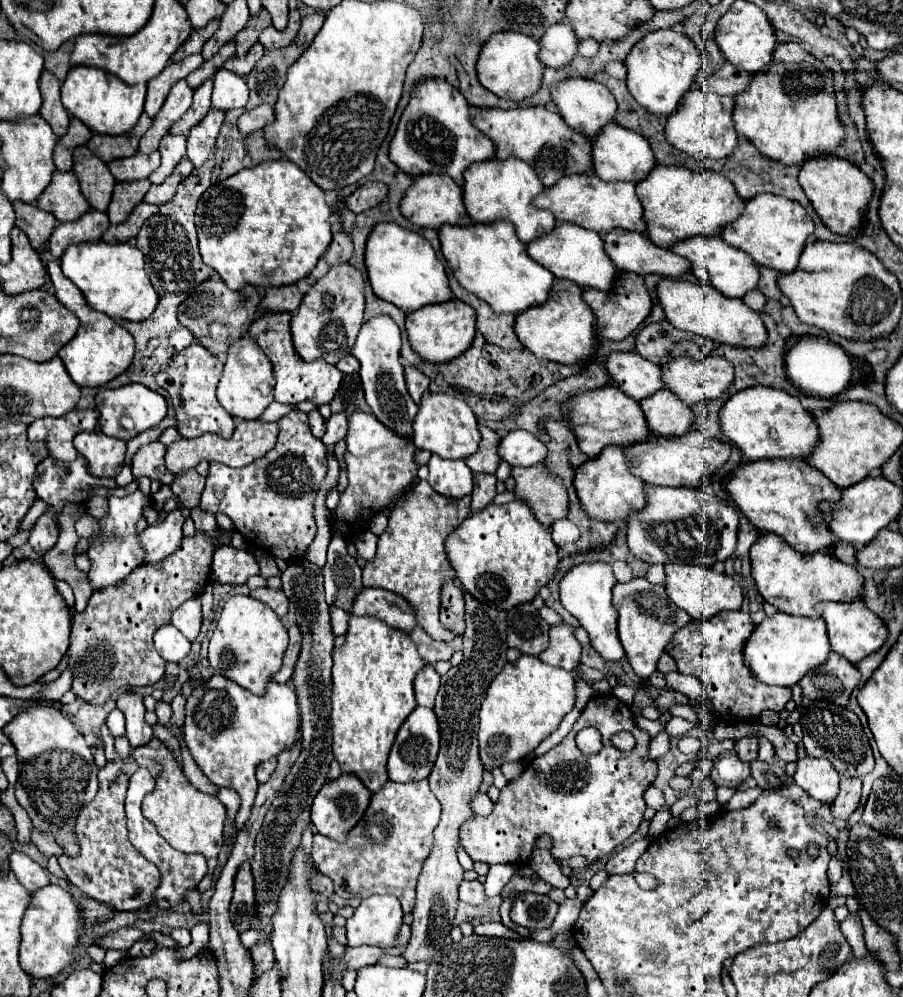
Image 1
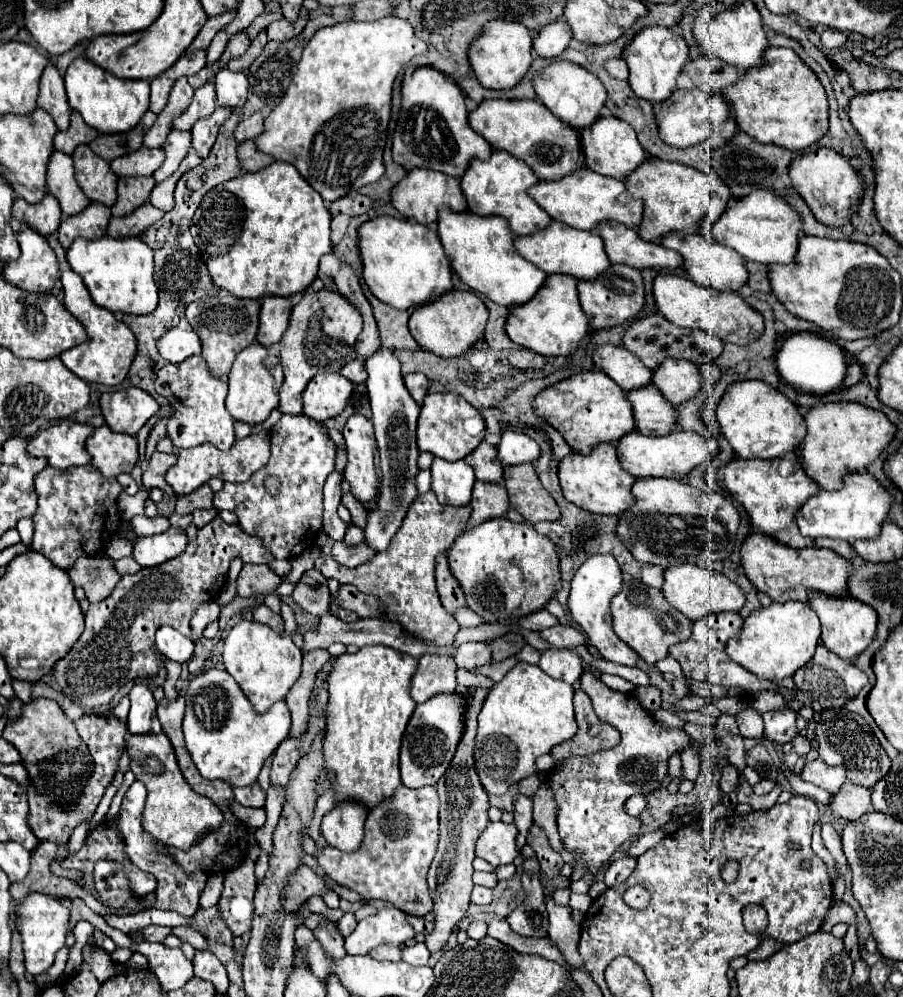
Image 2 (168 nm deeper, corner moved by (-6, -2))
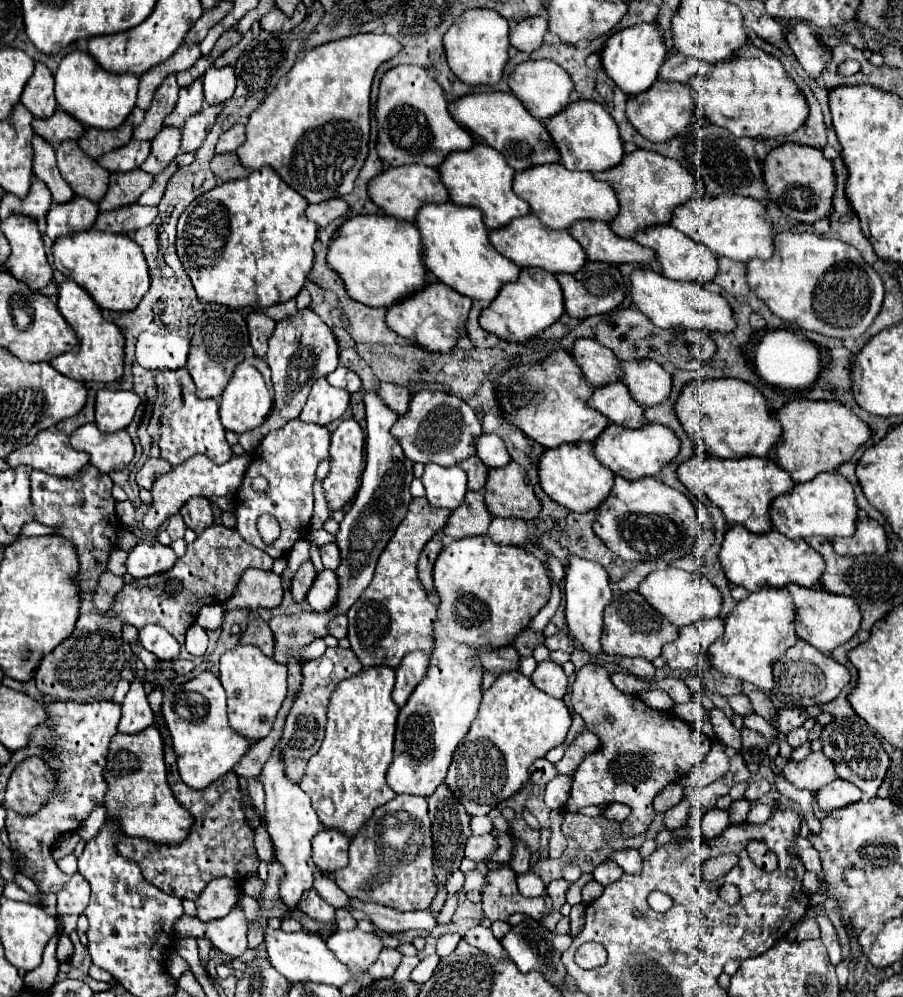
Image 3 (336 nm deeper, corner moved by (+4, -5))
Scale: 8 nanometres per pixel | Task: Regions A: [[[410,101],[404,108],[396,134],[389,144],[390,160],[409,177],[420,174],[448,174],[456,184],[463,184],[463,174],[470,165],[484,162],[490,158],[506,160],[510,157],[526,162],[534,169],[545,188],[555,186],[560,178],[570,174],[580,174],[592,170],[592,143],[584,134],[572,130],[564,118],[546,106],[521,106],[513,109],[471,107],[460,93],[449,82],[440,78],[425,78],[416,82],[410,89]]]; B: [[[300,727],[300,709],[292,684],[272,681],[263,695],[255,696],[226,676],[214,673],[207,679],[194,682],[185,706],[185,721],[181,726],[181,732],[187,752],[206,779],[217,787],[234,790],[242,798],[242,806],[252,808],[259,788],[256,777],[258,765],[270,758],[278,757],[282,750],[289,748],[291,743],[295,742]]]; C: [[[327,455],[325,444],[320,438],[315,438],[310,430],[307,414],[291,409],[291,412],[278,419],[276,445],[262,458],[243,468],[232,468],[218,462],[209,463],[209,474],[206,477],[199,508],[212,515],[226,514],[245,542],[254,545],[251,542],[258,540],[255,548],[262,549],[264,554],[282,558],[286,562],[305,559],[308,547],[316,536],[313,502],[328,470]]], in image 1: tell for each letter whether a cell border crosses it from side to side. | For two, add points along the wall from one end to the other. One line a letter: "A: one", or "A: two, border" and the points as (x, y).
A: two, border (470, 106), (469, 119), (494, 144), (495, 157)
B: one
C: one

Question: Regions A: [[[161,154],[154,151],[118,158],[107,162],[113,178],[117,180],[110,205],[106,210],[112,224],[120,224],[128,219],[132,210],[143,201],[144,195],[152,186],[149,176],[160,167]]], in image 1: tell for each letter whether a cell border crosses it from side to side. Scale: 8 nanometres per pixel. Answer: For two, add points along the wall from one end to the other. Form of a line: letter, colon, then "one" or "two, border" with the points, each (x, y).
A: two, border (148, 178), (132, 180), (117, 181)

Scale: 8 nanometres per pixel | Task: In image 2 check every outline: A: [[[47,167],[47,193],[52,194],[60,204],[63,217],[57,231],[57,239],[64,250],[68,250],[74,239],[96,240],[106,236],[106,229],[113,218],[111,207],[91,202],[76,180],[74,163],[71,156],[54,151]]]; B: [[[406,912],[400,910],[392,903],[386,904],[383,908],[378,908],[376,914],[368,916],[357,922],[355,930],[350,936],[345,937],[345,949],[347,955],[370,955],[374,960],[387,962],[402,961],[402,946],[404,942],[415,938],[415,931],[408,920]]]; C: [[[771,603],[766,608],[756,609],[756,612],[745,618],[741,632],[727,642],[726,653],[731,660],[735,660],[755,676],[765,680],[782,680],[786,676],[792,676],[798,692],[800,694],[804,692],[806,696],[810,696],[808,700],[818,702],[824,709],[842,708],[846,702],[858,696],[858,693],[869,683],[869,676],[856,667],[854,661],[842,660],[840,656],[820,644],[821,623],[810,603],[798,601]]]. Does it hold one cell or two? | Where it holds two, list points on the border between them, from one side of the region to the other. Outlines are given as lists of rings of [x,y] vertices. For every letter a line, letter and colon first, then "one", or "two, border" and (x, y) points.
A: two, border (91, 202), (78, 213), (63, 217)
B: two, border (401, 947), (382, 943), (367, 953)
C: two, border (819, 643), (815, 647), (815, 652), (811, 658), (793, 677)

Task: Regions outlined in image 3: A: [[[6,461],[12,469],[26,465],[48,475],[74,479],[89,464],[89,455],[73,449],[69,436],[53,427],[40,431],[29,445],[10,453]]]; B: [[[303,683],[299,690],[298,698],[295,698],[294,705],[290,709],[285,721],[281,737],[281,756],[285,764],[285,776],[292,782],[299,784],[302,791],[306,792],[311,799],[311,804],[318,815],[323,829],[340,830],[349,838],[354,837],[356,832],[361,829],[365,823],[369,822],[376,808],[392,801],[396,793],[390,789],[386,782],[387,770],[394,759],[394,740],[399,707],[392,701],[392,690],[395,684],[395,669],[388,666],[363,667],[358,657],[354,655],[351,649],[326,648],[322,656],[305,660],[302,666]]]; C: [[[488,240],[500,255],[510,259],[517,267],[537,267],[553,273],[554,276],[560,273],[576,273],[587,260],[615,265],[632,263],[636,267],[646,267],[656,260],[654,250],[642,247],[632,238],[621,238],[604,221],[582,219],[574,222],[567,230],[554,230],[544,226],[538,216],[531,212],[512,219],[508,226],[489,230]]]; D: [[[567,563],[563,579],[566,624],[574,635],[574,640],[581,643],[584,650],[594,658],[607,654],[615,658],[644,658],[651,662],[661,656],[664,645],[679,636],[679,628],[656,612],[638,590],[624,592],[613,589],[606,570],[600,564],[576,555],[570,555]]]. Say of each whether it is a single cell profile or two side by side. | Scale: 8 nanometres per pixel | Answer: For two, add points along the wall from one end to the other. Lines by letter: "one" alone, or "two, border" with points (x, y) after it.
A: one
B: two, border (363, 668), (341, 680), (329, 696), (324, 736), (319, 748), (308, 760), (299, 783)
C: two, border (568, 230), (569, 234), (583, 250), (587, 259)
D: two, border (614, 589), (611, 600), (605, 606), (602, 614), (599, 644), (603, 654)

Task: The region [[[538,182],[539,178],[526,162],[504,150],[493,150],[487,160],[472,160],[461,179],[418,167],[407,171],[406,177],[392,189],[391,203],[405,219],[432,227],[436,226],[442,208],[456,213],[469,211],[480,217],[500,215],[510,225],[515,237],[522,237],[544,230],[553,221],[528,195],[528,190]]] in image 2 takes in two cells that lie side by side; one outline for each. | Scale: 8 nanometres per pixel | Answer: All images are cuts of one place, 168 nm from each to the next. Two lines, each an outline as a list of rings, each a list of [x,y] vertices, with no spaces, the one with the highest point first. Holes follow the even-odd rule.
[[[493,150],[487,160],[472,160],[461,178],[461,189],[469,212],[480,217],[500,215],[510,225],[515,237],[522,237],[544,230],[553,221],[528,195],[528,190],[538,182],[539,178],[526,162],[514,158],[504,150]]]
[[[418,167],[407,171],[406,177],[394,186],[391,192],[391,203],[405,219],[432,227],[436,226],[437,216],[442,208],[449,208],[456,213],[468,211],[466,198],[461,189],[461,179]]]

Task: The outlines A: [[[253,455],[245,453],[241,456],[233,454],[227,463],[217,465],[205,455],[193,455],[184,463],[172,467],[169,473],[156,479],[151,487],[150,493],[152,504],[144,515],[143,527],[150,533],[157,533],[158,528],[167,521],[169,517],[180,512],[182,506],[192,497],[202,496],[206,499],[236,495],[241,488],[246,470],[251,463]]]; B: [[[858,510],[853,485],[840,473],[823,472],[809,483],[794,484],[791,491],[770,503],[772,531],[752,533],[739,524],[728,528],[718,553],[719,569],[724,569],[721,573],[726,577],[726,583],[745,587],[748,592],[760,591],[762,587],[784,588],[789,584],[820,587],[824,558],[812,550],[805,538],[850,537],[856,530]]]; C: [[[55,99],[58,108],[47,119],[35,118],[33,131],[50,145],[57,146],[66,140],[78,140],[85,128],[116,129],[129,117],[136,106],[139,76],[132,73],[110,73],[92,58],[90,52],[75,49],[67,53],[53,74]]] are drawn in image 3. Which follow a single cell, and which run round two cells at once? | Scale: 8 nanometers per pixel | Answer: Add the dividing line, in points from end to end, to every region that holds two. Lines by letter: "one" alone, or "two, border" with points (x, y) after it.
A: one
B: two, border (773, 529), (790, 538), (804, 538)
C: two, border (58, 107), (71, 114), (85, 127)

